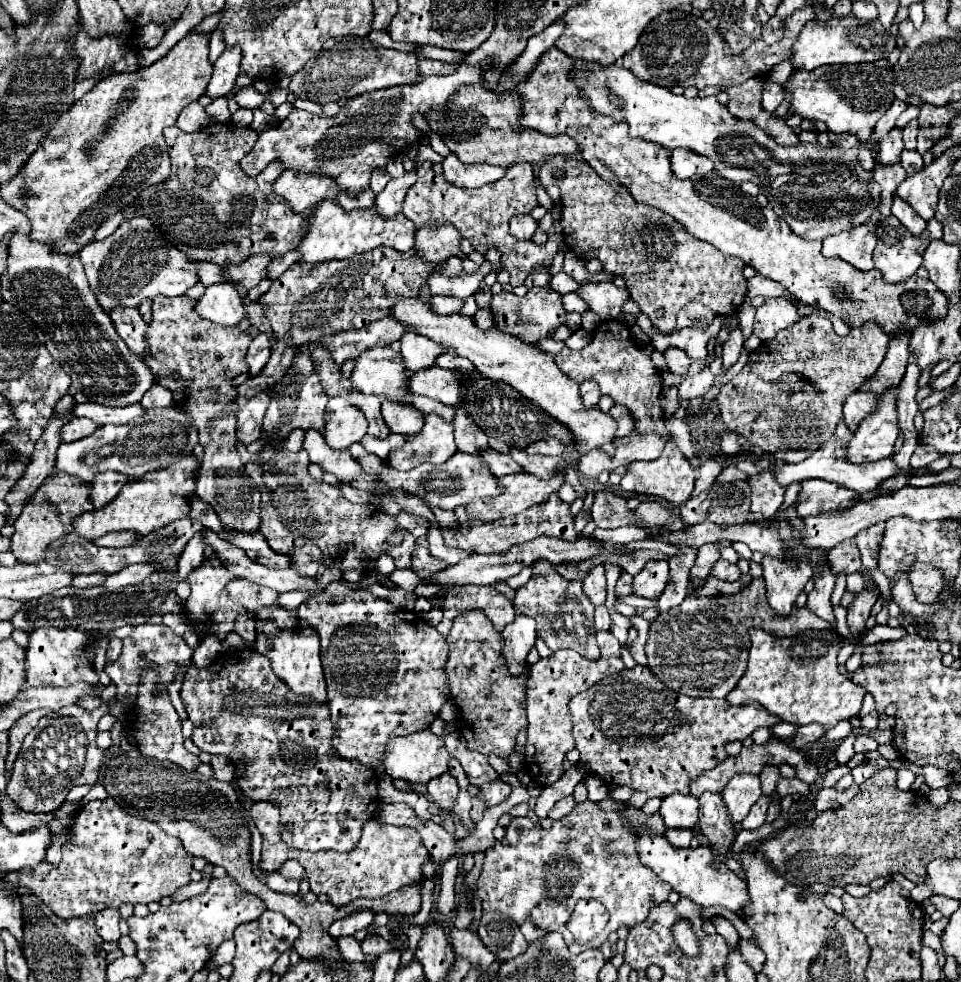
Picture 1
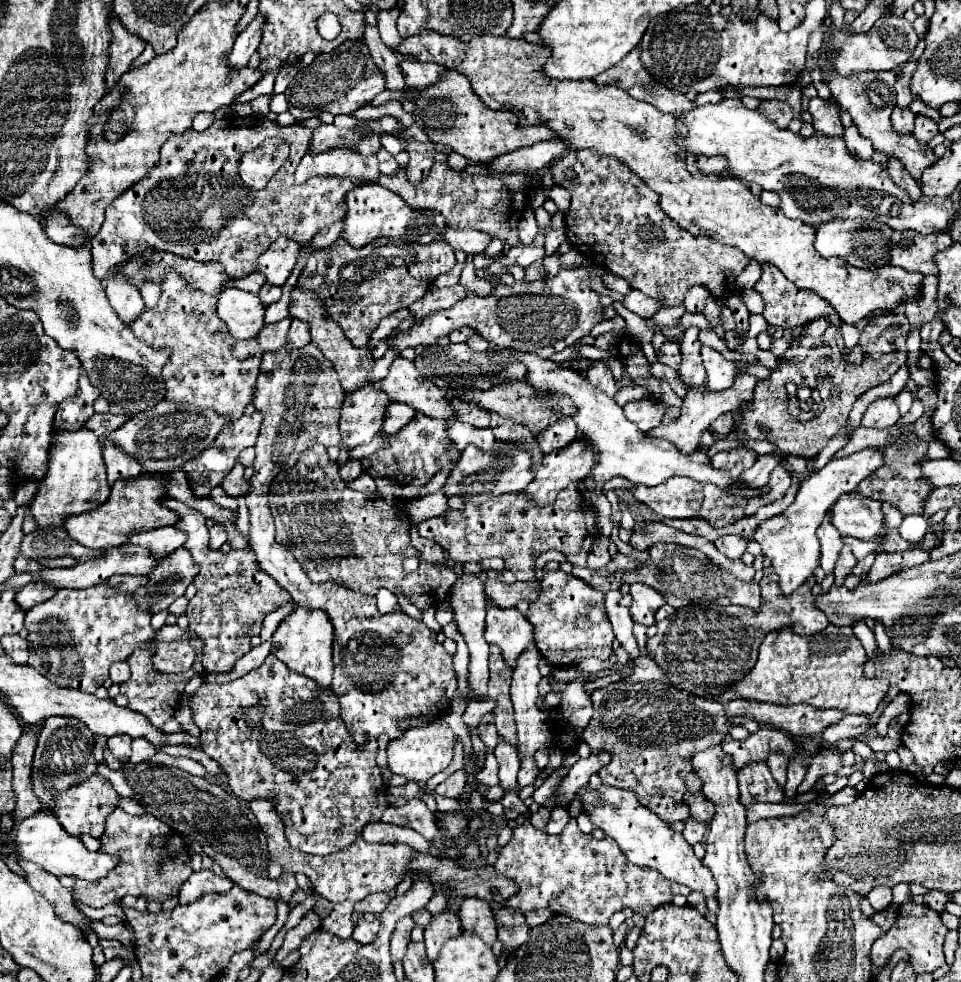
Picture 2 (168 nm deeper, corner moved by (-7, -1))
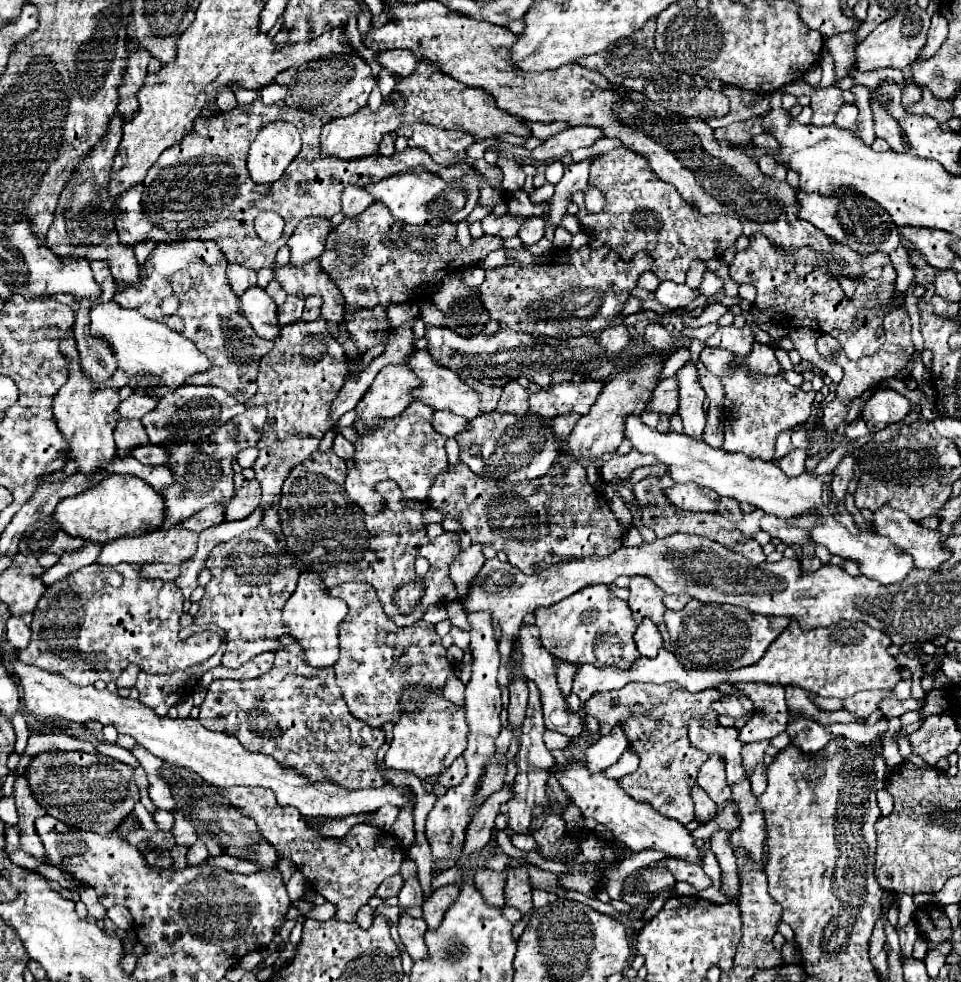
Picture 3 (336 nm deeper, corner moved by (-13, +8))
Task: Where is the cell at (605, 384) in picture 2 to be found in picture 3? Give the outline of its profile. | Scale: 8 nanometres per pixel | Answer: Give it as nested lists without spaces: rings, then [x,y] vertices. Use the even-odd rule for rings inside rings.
[[[612,324],[612,326],[608,326],[608,328],[604,328],[604,330],[600,332],[598,342],[600,342],[600,346],[602,346],[606,352],[618,354],[622,348],[628,346],[630,334],[628,334],[626,326],[622,326],[622,324]]]

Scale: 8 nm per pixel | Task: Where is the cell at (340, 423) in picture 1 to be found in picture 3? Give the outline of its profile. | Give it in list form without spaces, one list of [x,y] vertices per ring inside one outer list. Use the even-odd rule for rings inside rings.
[[[406,364],[384,366],[354,408],[358,420],[374,428],[374,420],[398,416],[414,400],[410,396],[412,386],[416,386],[416,376]]]

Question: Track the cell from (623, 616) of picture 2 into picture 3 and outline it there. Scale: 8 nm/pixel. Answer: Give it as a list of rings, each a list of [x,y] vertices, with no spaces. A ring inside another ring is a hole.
[[[646,618],[636,626],[634,642],[636,642],[638,652],[642,656],[648,656],[648,658],[654,658],[658,654],[658,650],[662,648],[662,636],[660,636],[656,624],[652,624]]]

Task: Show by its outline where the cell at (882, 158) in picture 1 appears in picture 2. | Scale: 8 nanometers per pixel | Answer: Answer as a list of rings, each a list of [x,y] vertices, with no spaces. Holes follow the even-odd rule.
[[[894,107],[892,111],[892,123],[898,131],[902,133],[912,133],[912,127],[914,127],[914,113],[906,107],[906,109],[900,109],[900,107]]]

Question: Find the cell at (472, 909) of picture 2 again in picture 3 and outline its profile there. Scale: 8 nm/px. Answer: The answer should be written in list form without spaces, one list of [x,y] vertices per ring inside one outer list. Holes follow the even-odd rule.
[[[478,868],[474,874],[476,890],[480,890],[486,904],[494,908],[504,908],[504,882],[506,882],[506,872]]]

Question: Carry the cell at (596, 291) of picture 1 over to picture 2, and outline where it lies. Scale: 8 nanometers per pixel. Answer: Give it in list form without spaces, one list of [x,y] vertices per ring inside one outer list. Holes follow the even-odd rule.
[[[634,289],[626,295],[624,307],[634,311],[636,315],[640,315],[642,319],[650,319],[656,315],[656,311],[660,311],[664,307],[664,297],[648,297]]]

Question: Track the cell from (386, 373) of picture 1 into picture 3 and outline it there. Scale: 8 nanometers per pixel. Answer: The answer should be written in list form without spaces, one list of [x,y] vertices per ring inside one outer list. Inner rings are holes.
[[[416,350],[412,354],[412,358],[408,360],[408,366],[420,378],[420,386],[412,390],[414,400],[420,400],[420,402],[428,404],[432,410],[446,410],[448,408],[450,412],[454,412],[454,414],[458,414],[466,420],[472,420],[472,418],[482,414],[478,394],[460,376],[456,376],[456,372],[452,372],[450,368],[438,366],[428,350]]]

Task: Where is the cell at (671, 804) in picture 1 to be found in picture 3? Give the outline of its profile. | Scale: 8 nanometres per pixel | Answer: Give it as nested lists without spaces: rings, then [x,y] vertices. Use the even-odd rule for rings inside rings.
[[[708,758],[702,764],[696,782],[716,802],[718,808],[724,808],[730,802],[730,790],[724,782],[724,762],[720,762],[720,758]]]

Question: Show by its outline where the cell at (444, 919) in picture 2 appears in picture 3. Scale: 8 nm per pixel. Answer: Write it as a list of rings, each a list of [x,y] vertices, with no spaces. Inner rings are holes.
[[[450,884],[450,886],[442,886],[442,888],[434,890],[434,894],[424,902],[424,906],[422,906],[424,922],[428,924],[430,930],[436,930],[436,926],[442,924],[446,910],[456,902],[458,894],[460,894],[460,886]]]

